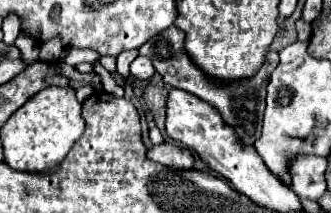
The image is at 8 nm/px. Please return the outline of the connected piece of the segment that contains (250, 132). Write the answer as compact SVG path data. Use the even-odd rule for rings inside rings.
M169 27L165 33L149 39L139 49L139 55L145 55L145 57L149 57L153 61L153 65L161 73L165 85L175 87L175 89L183 89L183 91L193 93L199 99L211 103L221 113L221 117L225 119L225 123L237 129L237 135L241 137L241 141L253 145L253 141L257 137L261 137L261 117L263 117L263 111L265 111L265 95L267 95L269 75L271 75L271 71L279 63L279 53L275 49L271 49L267 53L265 63L261 65L261 69L253 77L235 79L235 81L227 83L227 81L217 81L217 79L207 77L205 71L201 67L197 67L191 57L179 57L181 49L183 49L183 39L185 39L185 35L183 35L181 29Z

